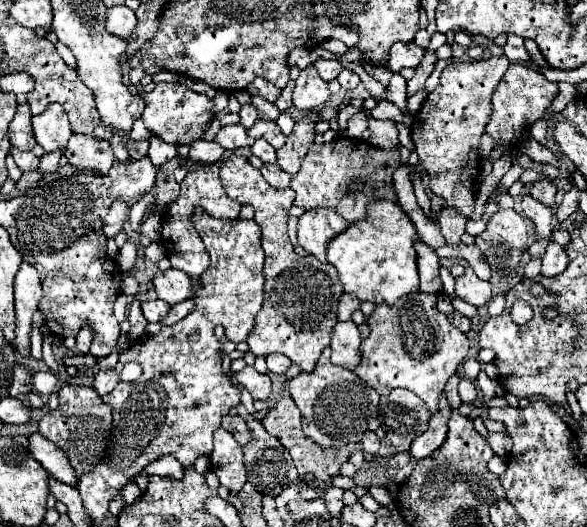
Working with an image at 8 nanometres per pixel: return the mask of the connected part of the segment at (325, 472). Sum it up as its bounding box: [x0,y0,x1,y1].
[261,397,361,483]

